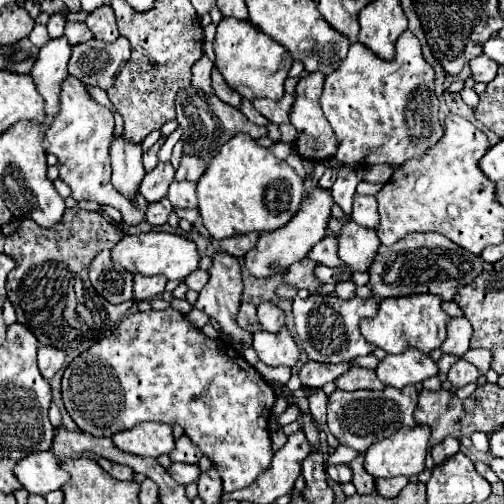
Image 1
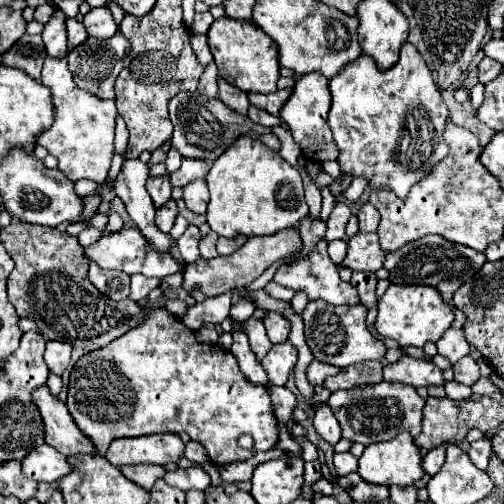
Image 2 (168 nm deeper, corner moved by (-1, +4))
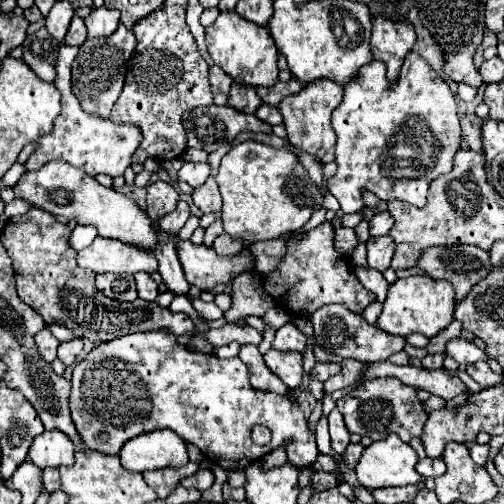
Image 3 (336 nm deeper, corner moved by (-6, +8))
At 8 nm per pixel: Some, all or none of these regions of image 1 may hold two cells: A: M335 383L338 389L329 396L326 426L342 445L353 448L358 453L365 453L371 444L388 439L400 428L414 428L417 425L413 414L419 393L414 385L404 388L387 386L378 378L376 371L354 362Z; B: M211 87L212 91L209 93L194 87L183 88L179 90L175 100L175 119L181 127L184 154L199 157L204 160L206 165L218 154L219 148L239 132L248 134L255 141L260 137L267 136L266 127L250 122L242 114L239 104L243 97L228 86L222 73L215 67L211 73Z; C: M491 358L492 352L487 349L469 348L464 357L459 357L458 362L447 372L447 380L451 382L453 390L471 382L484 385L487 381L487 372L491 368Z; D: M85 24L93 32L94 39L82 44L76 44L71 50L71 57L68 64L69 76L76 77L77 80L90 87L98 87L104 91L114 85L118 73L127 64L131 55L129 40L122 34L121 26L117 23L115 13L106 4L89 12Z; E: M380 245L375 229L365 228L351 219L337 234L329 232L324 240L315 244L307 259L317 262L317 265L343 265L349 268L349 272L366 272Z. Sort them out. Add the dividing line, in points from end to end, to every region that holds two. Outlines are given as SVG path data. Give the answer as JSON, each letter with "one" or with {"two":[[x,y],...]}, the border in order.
{"A":{"two":[[386,386],[379,389],[338,389]]},"B":{"two":[[212,90],[222,101],[238,107]]},"C":{"two":[[462,358],[469,361],[479,372],[477,381]]},"D":{"two":[[121,33],[117,38],[109,42],[102,39],[94,39]]},"E":{"two":[[335,234],[336,252],[343,264]]}}

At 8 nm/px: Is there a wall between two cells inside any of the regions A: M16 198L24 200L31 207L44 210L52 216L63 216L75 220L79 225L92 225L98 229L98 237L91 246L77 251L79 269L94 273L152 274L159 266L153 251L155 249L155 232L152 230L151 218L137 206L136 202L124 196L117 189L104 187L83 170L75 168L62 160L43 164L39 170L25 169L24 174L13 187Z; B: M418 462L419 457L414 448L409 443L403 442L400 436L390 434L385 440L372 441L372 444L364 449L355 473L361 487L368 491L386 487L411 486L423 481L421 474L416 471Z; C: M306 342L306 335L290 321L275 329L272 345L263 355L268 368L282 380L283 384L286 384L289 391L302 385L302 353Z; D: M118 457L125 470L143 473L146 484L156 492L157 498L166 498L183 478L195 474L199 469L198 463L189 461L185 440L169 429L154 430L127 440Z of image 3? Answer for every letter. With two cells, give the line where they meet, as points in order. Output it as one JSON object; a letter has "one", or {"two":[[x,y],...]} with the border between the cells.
{"A":{"two":[[98,235],[131,242],[152,251]]},"B":"one","C":{"two":[[271,347],[280,350],[294,350],[301,353]]},"D":{"two":[[189,461],[180,466],[149,469],[143,473]]}}

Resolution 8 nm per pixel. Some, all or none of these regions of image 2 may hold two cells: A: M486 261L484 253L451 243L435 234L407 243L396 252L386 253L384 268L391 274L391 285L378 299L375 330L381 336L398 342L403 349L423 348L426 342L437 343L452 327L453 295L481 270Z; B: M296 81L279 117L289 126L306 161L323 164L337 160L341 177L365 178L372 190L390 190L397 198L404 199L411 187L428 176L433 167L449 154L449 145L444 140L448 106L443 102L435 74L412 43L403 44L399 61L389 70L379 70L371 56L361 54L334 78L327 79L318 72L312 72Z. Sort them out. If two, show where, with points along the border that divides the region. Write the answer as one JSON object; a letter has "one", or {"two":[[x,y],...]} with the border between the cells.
{"A":{"two":[[391,283],[432,285],[441,298],[451,305]]},"B":{"two":[[328,79],[327,83],[331,102],[327,112],[326,124],[338,149],[337,159]]}}

